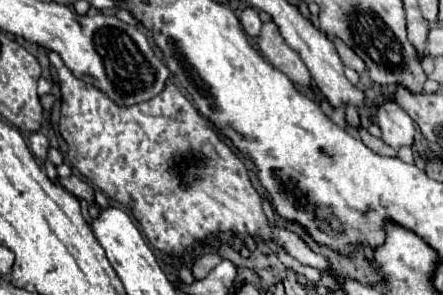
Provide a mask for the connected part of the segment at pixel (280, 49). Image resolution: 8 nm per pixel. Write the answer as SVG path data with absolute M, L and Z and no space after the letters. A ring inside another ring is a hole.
M263 23L263 29L259 33L259 49L263 57L283 71L295 85L307 87L311 83L311 75L305 67L305 63L299 59L299 55L283 41L279 29L275 23Z

